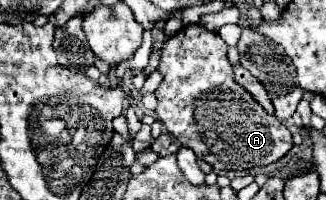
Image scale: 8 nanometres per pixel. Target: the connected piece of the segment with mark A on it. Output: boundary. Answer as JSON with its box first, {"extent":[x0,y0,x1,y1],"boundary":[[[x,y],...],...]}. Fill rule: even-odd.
{"extent":[155,25,293,171],"boundary":[[[199,25],[181,29],[177,35],[165,41],[159,73],[163,73],[163,83],[155,91],[159,101],[155,109],[157,119],[165,125],[165,129],[179,145],[193,149],[193,153],[199,159],[207,161],[213,169],[245,171],[253,167],[265,167],[279,161],[293,147],[291,131],[283,123],[275,121],[275,115],[265,113],[265,109],[257,105],[257,101],[243,87],[235,85],[231,77],[231,63],[227,59],[227,45],[217,33],[211,33]]]}

